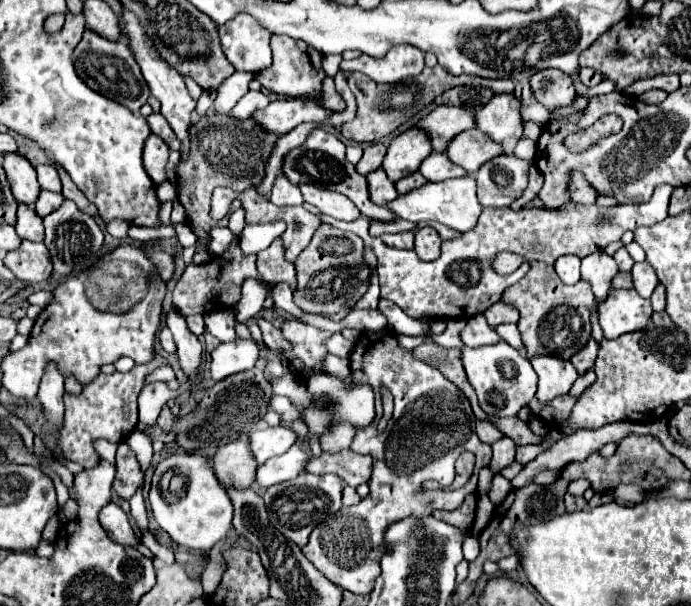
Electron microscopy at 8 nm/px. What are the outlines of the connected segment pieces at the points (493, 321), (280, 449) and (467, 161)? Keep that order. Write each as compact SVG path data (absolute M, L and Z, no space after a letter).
M496 302L486 310L486 320L490 326L498 326L504 322L518 322L518 310L512 304Z
M284 426L256 430L250 434L250 448L254 452L256 462L264 464L268 458L284 454L296 442L296 438L296 432Z
M472 128L472 130L466 130L466 132L458 134L448 144L446 154L454 164L458 164L466 172L474 174L490 158L496 158L496 156L504 154L504 148L498 142L494 142L488 134L480 132L478 128Z

